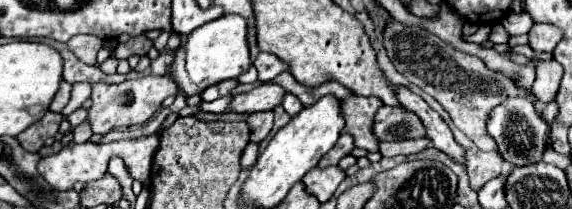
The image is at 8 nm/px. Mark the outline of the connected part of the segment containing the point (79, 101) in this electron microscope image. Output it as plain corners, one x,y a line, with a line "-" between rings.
73,84
73,92
71,92
71,100
69,104
63,108
63,116
69,116
71,112
75,112
77,108
83,106
83,102
91,96
91,86
89,84

